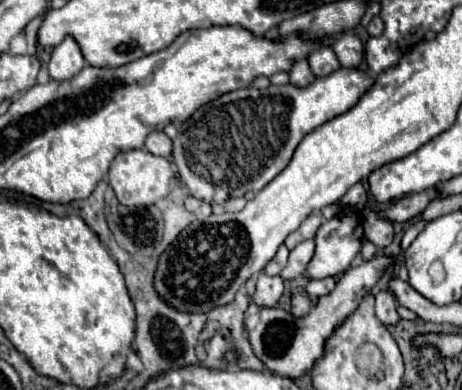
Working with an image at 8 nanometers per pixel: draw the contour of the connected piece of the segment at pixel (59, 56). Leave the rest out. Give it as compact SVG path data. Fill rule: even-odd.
M68 35L60 45L56 45L52 49L48 71L50 71L52 79L62 81L62 79L74 77L84 65L86 65L86 61L84 61L84 55L82 55L78 43Z

